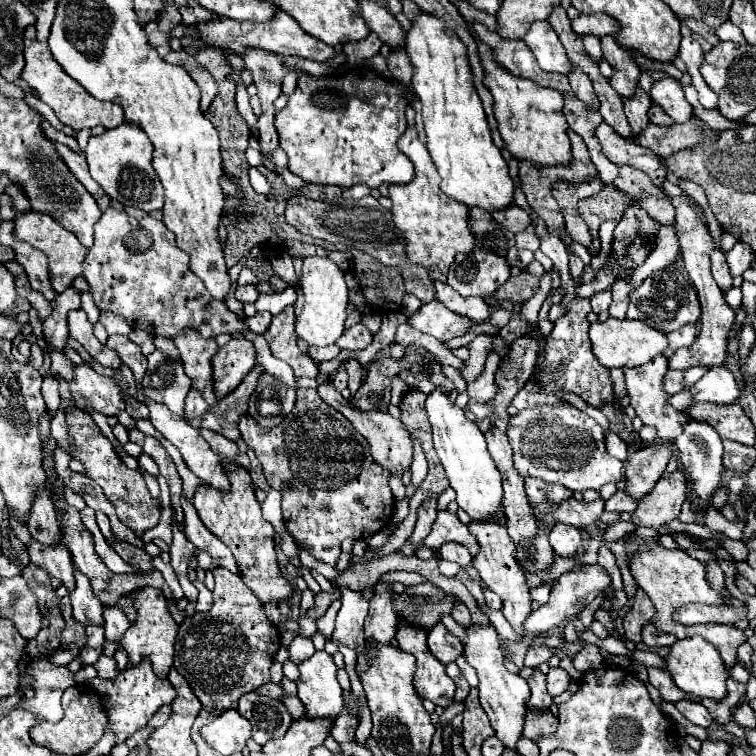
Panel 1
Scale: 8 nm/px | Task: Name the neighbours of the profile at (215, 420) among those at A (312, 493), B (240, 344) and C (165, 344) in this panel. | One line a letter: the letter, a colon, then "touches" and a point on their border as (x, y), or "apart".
A: touches (238, 423)
B: touches (239, 383)
C: apart

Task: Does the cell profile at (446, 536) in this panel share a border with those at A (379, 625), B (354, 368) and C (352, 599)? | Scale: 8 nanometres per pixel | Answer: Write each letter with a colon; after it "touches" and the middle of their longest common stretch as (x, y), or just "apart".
A: apart
B: apart
C: apart

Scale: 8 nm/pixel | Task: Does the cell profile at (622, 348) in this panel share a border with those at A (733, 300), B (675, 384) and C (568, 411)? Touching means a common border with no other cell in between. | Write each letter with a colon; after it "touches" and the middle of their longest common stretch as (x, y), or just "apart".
A: apart
B: apart
C: apart

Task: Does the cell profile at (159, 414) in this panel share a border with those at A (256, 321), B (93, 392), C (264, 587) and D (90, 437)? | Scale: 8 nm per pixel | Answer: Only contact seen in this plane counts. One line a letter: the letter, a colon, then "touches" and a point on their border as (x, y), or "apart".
A: apart
B: apart
C: touches (227, 478)
D: apart

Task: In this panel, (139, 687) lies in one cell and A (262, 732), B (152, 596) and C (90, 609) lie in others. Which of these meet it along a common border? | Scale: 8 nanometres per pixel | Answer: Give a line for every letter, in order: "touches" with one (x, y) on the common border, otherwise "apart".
A: apart
B: touches (151, 666)
C: apart

